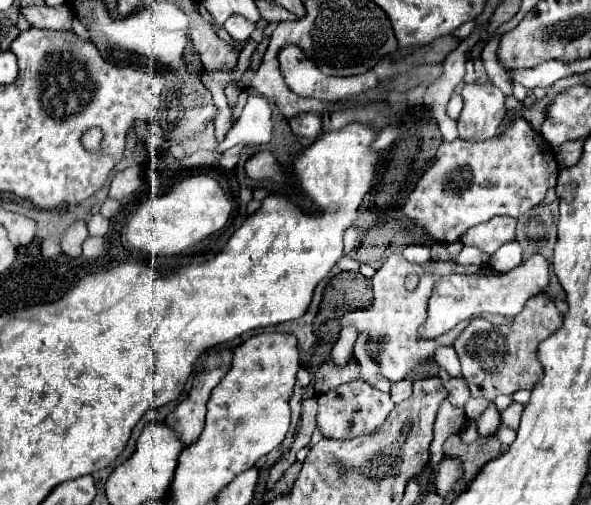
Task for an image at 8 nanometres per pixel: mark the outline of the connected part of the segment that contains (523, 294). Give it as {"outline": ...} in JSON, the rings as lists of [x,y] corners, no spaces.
{"outline":[[[533,255],[531,259],[523,261],[519,267],[515,267],[509,273],[501,275],[447,275],[441,277],[431,291],[431,297],[427,301],[427,319],[419,327],[419,335],[423,339],[435,339],[449,329],[453,329],[457,323],[471,319],[473,315],[481,313],[501,313],[515,317],[521,313],[525,301],[539,291],[547,289],[549,283],[549,263],[543,255]]]}

